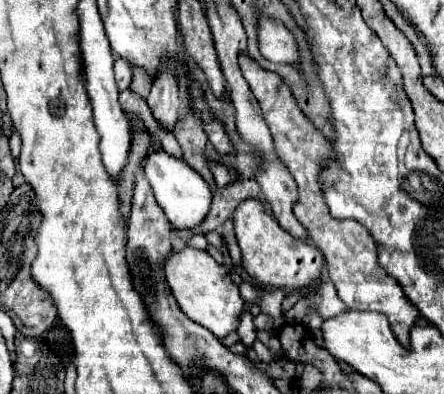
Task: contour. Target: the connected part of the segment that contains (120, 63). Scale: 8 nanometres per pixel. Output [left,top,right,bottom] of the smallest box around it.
[114,58,132,90]

